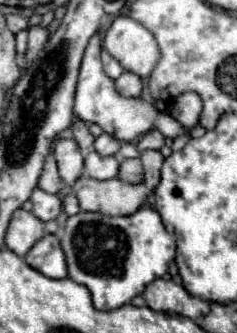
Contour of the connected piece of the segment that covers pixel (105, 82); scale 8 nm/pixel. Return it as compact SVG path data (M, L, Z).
M95 34L89 40L89 46L85 50L83 62L81 62L81 72L79 72L79 84L77 84L77 94L75 94L75 106L73 112L85 122L97 124L103 128L103 132L115 136L121 142L131 142L141 134L147 134L149 130L159 130L165 138L177 138L183 136L189 130L183 128L179 120L175 120L171 114L157 110L153 104L145 102L143 98L125 98L115 90L113 80L103 72L101 68L101 38Z

